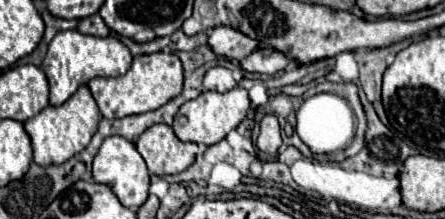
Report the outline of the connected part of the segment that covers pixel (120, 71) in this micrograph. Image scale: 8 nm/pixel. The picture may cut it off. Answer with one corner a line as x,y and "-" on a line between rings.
65,30
57,32
51,40
47,54
43,58
41,70
45,72
51,88
51,104
63,104
81,84
87,84
91,78
97,76
123,76
133,62
129,48
115,36
87,36
79,30

